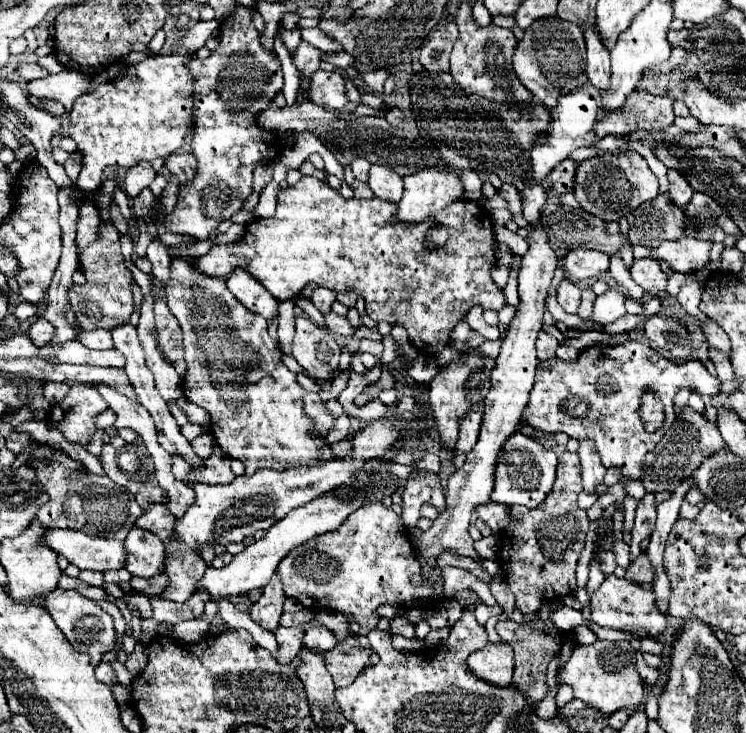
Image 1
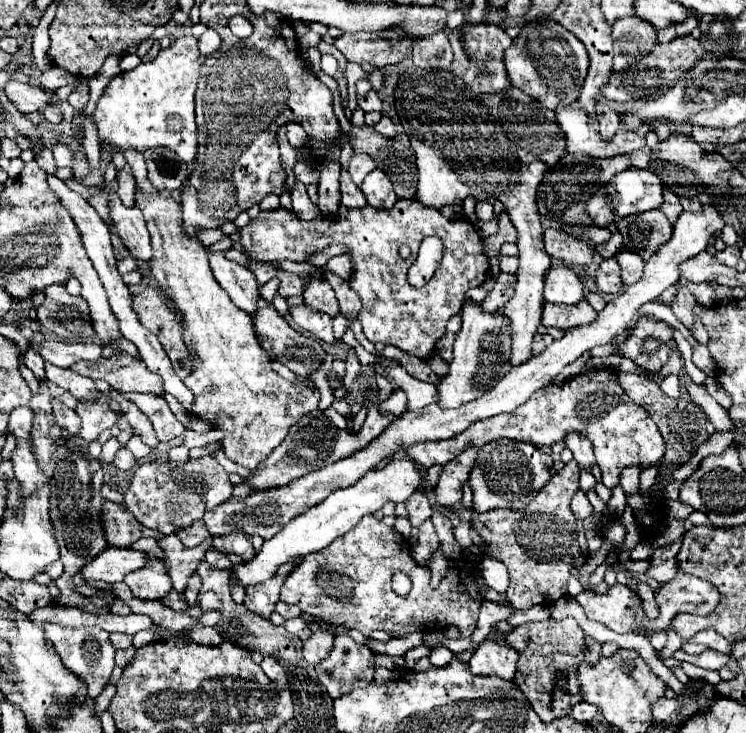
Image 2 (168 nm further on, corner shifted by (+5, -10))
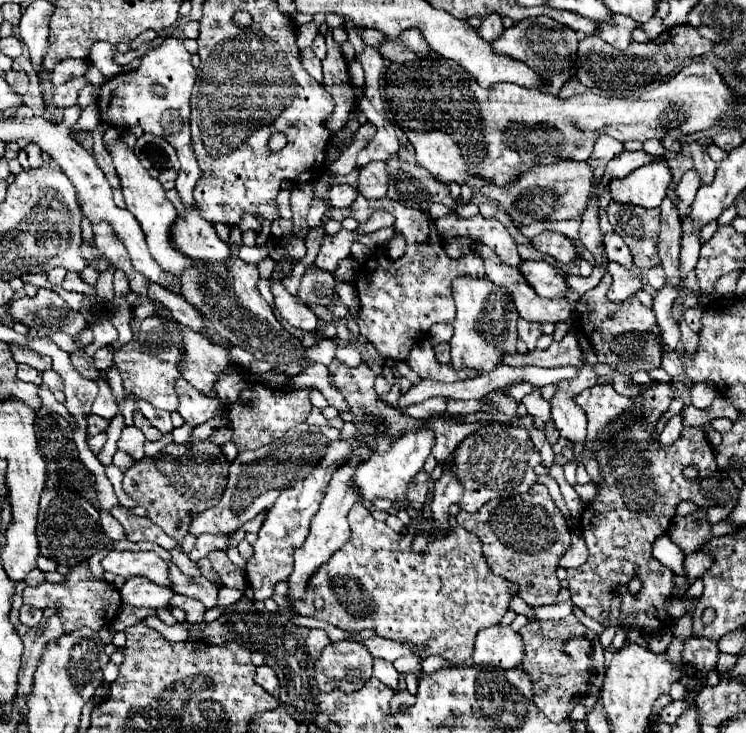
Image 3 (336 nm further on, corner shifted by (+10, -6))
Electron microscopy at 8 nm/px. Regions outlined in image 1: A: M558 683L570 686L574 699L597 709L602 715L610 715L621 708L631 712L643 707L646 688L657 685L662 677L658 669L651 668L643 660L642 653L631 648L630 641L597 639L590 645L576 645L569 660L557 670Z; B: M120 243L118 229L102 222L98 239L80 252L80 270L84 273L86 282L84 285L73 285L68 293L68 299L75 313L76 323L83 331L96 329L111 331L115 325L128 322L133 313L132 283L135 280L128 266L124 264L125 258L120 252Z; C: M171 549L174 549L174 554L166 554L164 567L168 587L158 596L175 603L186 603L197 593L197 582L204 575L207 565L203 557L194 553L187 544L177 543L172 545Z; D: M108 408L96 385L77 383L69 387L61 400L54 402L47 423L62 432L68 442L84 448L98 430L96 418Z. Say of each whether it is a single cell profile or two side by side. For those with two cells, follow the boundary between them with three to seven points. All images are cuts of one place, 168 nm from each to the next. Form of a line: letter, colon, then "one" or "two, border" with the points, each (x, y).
A: two, border (635, 651), (635, 667), (646, 687)
B: one
C: one
D: one

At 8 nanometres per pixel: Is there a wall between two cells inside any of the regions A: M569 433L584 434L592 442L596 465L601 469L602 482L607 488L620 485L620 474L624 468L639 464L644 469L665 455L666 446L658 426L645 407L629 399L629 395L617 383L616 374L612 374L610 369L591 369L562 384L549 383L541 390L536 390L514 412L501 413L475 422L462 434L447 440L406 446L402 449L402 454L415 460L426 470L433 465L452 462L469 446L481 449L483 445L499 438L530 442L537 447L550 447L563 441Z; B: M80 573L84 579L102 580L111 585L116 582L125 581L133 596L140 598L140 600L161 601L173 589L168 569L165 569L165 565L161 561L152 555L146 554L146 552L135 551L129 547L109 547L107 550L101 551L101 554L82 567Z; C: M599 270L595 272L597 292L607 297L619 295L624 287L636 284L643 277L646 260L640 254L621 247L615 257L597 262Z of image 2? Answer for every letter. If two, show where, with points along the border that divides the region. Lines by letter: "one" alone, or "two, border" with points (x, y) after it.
A: one
B: two, border (149, 555), (146, 564), (130, 572), (124, 580)
C: two, border (614, 257), (620, 267), (620, 278), (624, 286)

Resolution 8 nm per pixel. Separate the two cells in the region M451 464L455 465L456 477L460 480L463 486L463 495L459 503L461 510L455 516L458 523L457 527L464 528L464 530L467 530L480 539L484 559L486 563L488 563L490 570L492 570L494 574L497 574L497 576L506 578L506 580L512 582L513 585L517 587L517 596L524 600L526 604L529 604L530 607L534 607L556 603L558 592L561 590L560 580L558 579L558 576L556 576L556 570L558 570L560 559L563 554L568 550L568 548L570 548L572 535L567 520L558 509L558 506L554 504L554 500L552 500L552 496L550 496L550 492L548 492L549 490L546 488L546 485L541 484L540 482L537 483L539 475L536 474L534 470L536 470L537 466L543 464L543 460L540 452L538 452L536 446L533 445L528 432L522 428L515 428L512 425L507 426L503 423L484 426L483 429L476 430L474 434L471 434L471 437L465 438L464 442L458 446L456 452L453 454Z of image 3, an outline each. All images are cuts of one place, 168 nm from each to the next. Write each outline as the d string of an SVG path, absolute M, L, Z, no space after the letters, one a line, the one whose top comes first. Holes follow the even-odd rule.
M495 423L465 438L453 454L451 464L455 465L456 477L463 486L460 508L473 513L491 500L516 497L530 491L539 476L534 470L543 464L543 460L526 430Z
M538 482L535 486L532 486L530 491L526 491L524 494L507 499L491 500L473 513L461 509L455 516L458 523L457 527L464 528L464 530L480 539L484 559L490 570L497 576L512 582L517 587L517 596L524 600L526 604L529 604L530 607L556 603L558 592L561 590L556 570L558 570L563 554L570 548L570 540L572 539L567 520L558 506L554 504L554 500L552 500L552 496L548 491L546 485Z

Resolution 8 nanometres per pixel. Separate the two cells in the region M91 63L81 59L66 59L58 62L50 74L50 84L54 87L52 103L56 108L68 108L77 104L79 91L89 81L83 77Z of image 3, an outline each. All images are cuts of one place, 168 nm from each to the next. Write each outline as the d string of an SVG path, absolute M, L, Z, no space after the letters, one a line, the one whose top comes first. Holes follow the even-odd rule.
M66 59L58 62L50 74L50 84L52 87L61 86L68 81L76 79L78 77L83 77L84 73L88 71L91 63L89 61L81 61L81 59Z
M78 77L71 81L61 84L61 86L54 87L52 92L52 103L50 106L56 108L68 108L77 104L79 91L89 81L85 77Z

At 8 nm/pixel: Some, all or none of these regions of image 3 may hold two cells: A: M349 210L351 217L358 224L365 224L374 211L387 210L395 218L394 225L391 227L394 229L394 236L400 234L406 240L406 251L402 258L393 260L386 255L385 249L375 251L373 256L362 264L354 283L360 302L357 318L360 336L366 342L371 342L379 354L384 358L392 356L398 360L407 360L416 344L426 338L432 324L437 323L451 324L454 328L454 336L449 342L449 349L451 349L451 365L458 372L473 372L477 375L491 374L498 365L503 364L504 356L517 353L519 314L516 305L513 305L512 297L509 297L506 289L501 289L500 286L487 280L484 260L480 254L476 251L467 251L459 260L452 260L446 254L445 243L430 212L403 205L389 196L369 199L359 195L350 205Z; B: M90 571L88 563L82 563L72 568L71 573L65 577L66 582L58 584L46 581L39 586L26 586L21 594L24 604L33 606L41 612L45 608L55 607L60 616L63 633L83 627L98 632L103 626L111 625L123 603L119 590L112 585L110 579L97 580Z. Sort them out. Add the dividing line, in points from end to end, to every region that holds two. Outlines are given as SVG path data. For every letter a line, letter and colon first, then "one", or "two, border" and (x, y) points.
A: two, border (484, 277), (461, 276), (451, 283), (451, 296), (455, 310), (452, 324)
B: one

